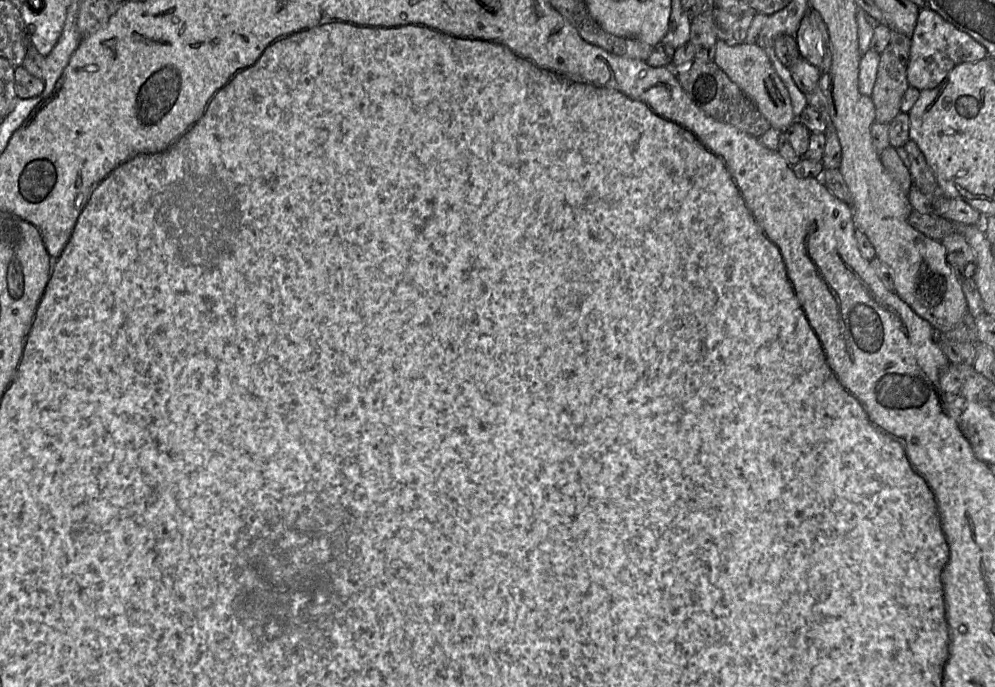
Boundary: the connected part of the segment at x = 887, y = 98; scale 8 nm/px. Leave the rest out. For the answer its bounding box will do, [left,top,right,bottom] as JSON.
[871,45,908,125]

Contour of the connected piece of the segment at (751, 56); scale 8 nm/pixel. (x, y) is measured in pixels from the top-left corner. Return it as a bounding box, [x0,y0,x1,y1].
[714,40,798,131]

